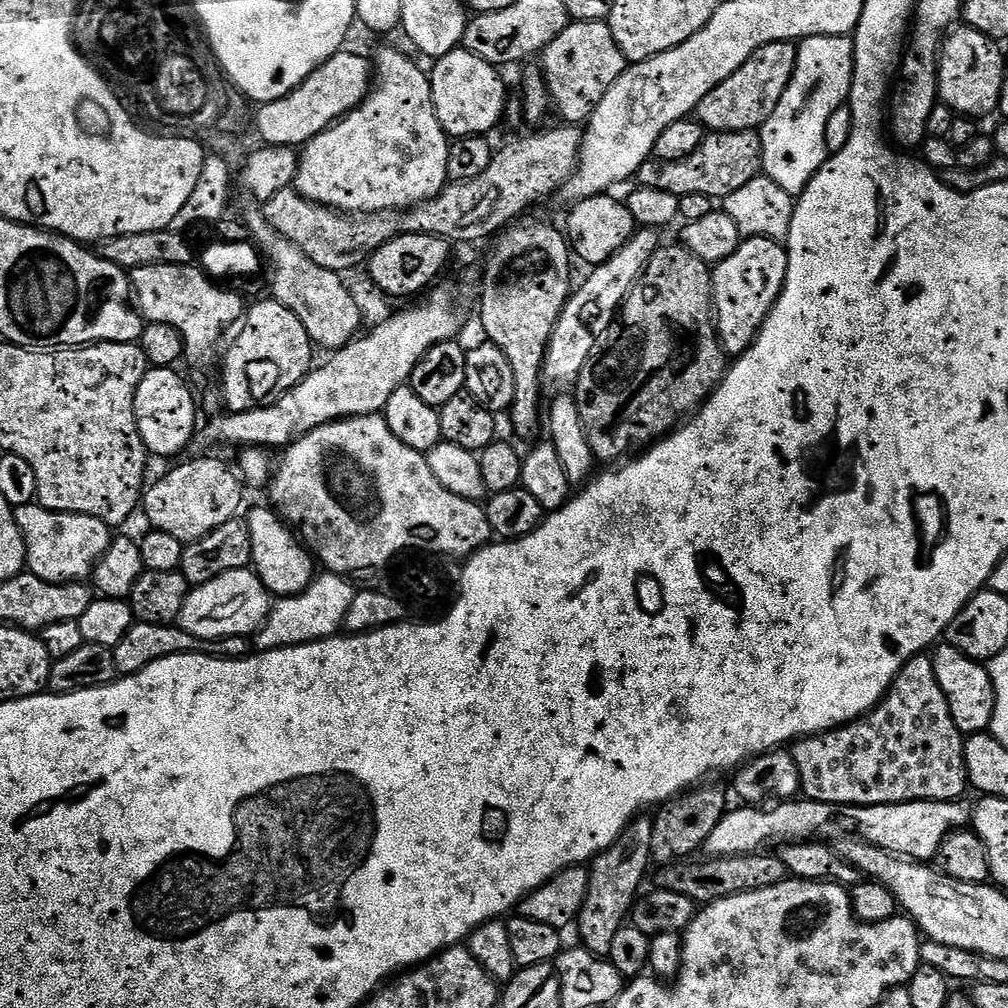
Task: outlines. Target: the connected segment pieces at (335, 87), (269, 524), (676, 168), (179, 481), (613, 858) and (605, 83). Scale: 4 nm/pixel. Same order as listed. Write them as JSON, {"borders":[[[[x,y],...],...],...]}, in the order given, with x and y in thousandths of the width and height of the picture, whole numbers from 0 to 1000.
{"borders":[[[[338,50],[329,56],[315,69],[312,69],[296,86],[286,95],[276,97],[267,103],[257,104],[252,111],[252,131],[258,134],[257,142],[268,147],[297,148],[319,133],[335,119],[341,118],[345,112],[361,101],[371,83],[371,63],[368,59],[361,56],[352,56],[346,50]]],[[[266,502],[252,505],[247,512],[244,512],[244,519],[250,539],[249,563],[267,588],[277,593],[294,591],[300,585],[304,585],[304,581],[308,581],[314,570],[315,563],[310,549],[302,543],[294,529]]],[[[753,130],[748,131],[702,131],[696,145],[685,153],[685,157],[677,157],[677,161],[657,161],[645,157],[637,161],[631,170],[629,179],[636,187],[645,188],[661,188],[661,192],[677,195],[681,192],[700,192],[707,196],[717,196],[749,180],[755,174],[756,141]]],[[[210,452],[199,456],[187,456],[171,464],[155,481],[148,483],[141,492],[141,508],[147,511],[152,525],[173,530],[184,540],[216,526],[224,518],[239,511],[238,499],[242,496],[243,481],[233,463],[221,460]]],[[[636,808],[626,813],[615,830],[582,858],[585,879],[581,883],[581,895],[577,895],[577,903],[569,921],[570,924],[575,924],[574,936],[590,948],[605,948],[609,929],[624,912],[627,899],[636,888],[635,876],[643,865],[643,857],[648,856],[645,843],[647,813],[641,810]]],[[[567,20],[564,22],[562,30],[558,30],[558,34],[554,34],[554,38],[550,38],[550,42],[546,42],[546,46],[540,49],[539,60],[538,74],[544,85],[547,106],[560,118],[557,120],[563,125],[575,125],[585,118],[593,101],[601,97],[601,89],[605,89],[605,85],[613,81],[613,77],[621,66],[617,50],[613,42],[609,42],[609,34],[605,26],[598,20]]]]}

